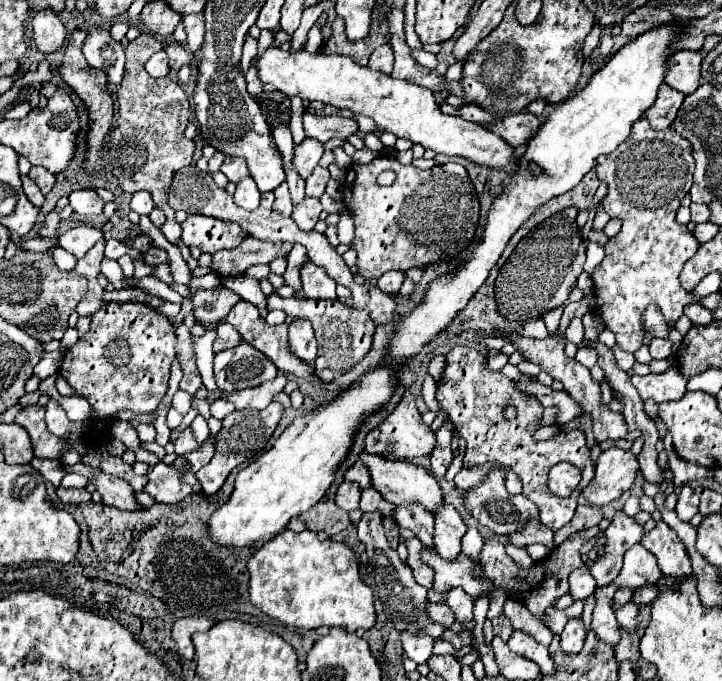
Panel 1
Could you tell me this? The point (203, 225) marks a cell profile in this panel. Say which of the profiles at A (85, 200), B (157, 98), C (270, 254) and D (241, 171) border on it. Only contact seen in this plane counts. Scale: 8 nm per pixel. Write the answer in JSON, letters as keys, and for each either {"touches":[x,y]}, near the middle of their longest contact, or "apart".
{"A":"apart","B":{"touches":[181,231]},"C":{"touches":[231,248]},"D":"apart"}

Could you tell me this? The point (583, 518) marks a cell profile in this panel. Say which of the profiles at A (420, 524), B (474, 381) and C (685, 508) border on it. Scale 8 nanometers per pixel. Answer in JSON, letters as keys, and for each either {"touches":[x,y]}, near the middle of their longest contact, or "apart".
{"A":"apart","B":{"touches":[569,519]},"C":"apart"}

